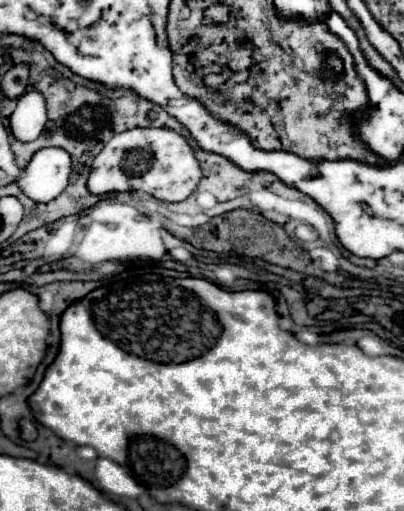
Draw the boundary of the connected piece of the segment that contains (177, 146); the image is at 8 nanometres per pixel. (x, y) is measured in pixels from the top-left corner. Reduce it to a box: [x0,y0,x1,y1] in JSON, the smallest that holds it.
[88,127,202,201]

